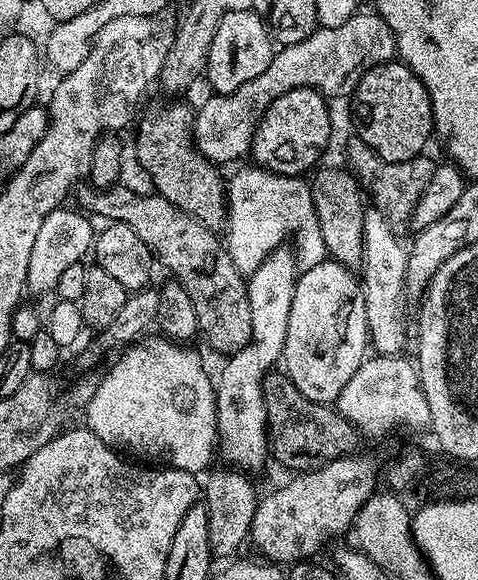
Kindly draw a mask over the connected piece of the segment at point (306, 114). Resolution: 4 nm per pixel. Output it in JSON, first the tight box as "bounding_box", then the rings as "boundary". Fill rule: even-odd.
{"bounding_box":[253,87,331,176],"boundary":[[[313,87],[292,89],[284,93],[284,97],[276,97],[254,134],[253,162],[281,175],[301,176],[306,173],[302,171],[309,172],[319,162],[317,159],[321,157],[322,150],[330,143],[329,106],[331,104],[326,96]]]}

